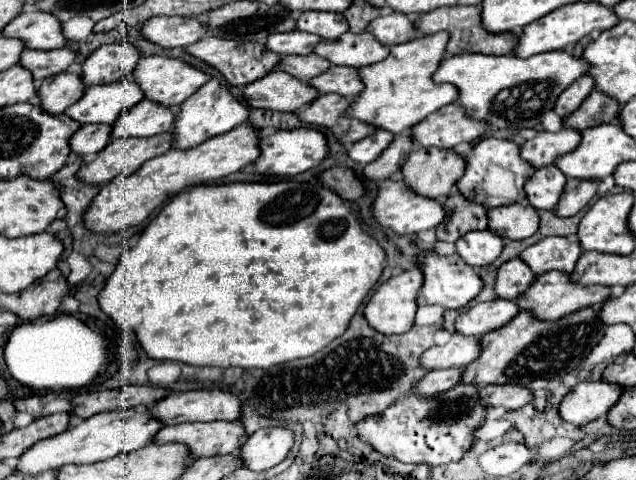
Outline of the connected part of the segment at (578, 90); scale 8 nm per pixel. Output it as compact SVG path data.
M581 76L579 80L575 80L575 84L571 84L563 96L559 96L557 104L555 104L555 112L561 118L567 118L571 112L575 112L583 100L591 94L591 90L595 88L595 80L591 76Z

